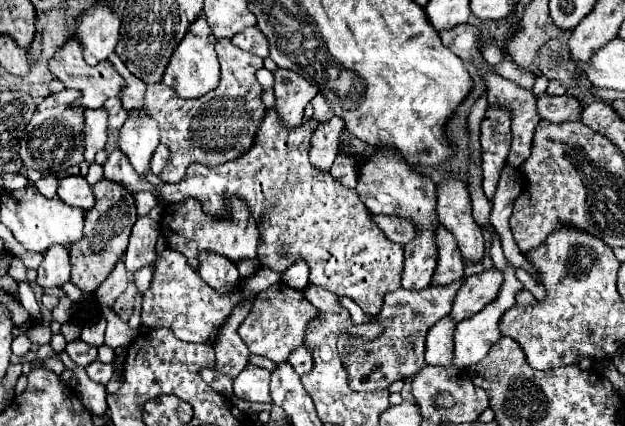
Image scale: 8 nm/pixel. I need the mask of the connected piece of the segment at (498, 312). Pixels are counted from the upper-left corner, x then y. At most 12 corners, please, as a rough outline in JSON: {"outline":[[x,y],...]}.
{"outline":[[498,239],[490,257],[504,283],[482,313],[454,331],[454,365],[466,369],[502,337],[500,319],[522,283]]}

